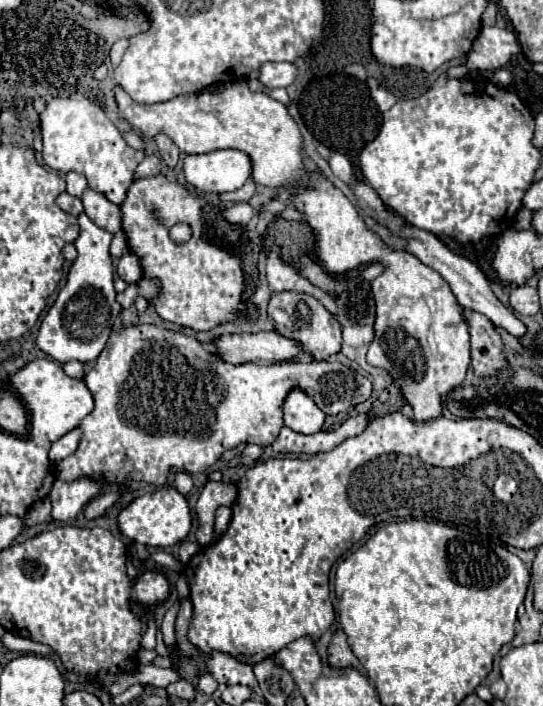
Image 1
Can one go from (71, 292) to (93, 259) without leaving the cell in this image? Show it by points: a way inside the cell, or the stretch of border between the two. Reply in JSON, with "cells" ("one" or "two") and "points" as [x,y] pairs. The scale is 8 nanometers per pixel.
{"cells":"one","points":[[83,272]]}

